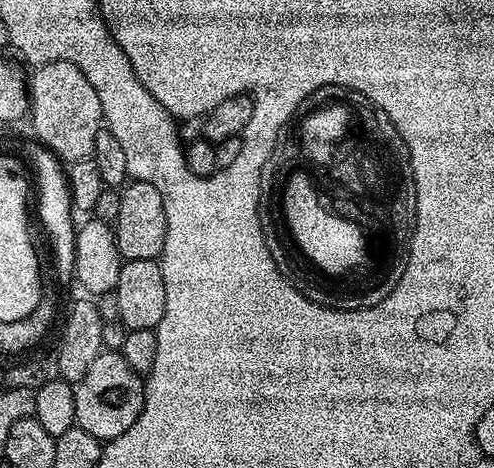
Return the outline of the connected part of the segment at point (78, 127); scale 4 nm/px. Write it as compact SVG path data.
M54 60L48 64L38 65L29 76L29 121L35 127L34 139L63 162L92 159L94 143L100 129L104 127L101 98L97 98L97 90L89 86L89 78L77 70L73 62Z

